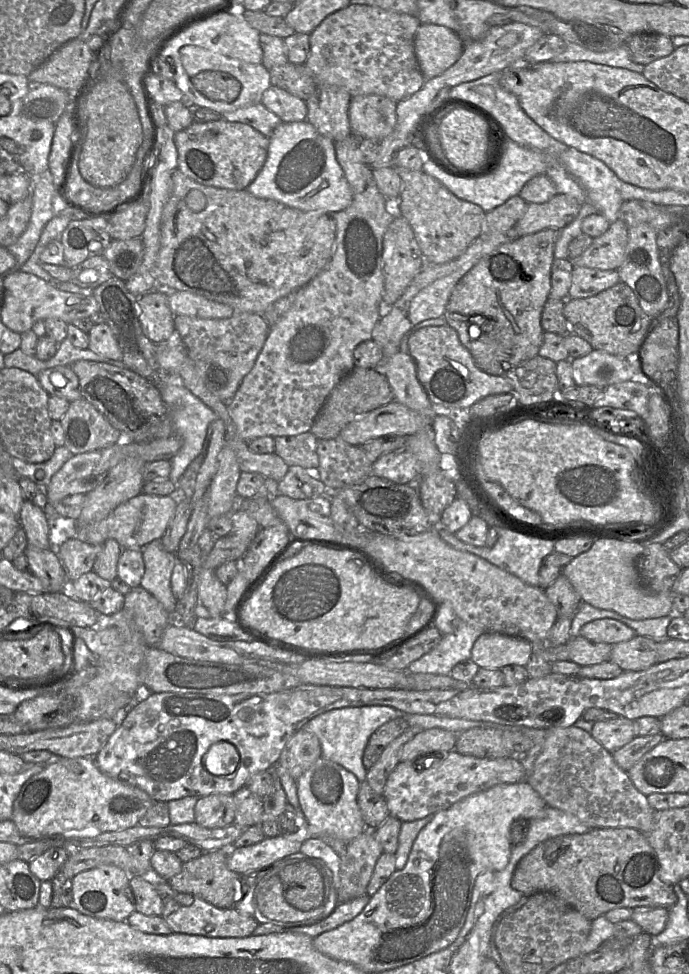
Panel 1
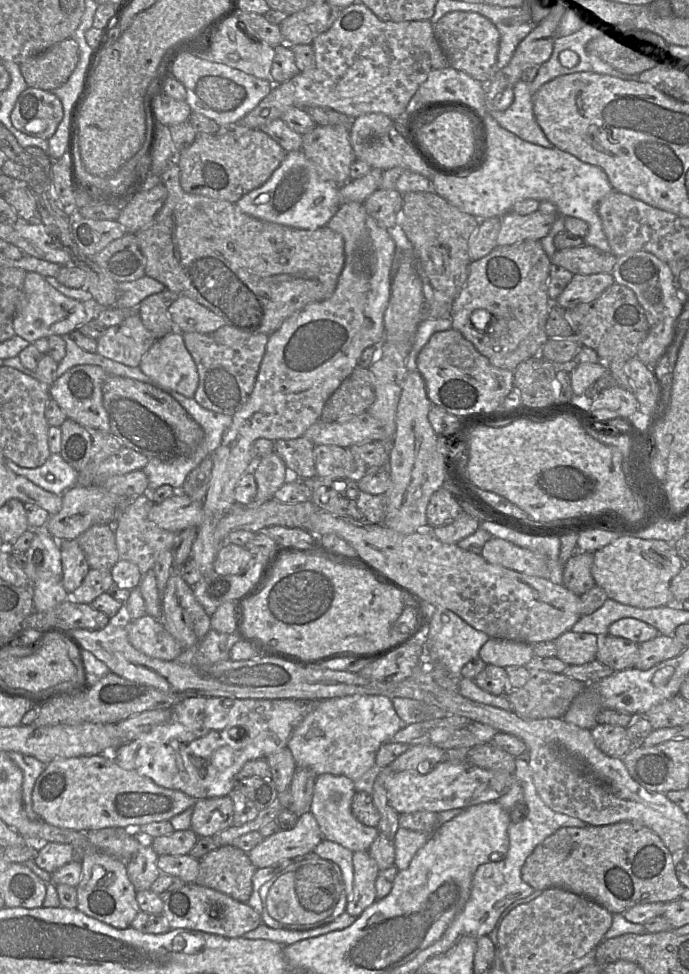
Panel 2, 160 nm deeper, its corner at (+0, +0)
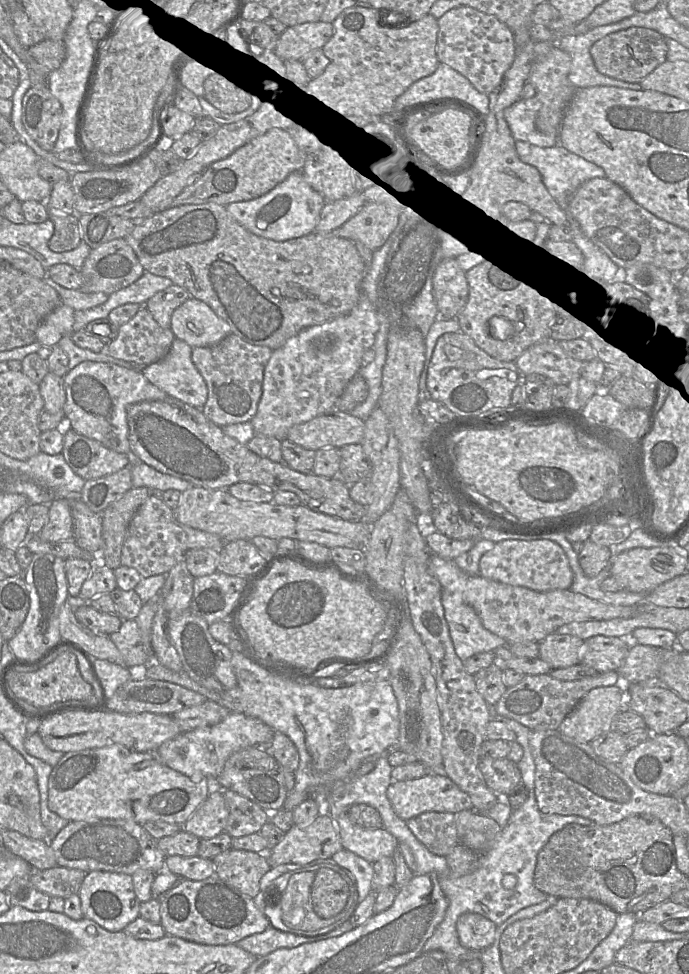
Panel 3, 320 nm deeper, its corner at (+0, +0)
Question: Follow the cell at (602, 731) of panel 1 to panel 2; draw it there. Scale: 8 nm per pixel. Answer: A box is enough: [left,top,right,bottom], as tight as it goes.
[591,723,632,758]

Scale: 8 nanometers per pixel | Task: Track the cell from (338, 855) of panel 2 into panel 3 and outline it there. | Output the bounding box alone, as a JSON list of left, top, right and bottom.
[332,848,373,901]

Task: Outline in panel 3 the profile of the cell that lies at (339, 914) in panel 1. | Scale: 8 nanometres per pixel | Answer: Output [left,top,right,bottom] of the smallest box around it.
[235,920,353,957]

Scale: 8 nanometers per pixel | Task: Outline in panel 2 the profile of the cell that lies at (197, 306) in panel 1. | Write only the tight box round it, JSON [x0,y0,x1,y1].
[168,296,226,334]

